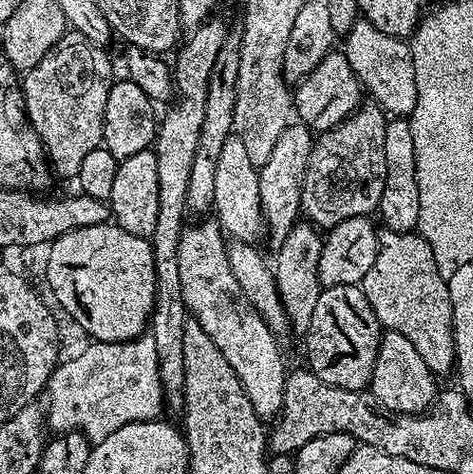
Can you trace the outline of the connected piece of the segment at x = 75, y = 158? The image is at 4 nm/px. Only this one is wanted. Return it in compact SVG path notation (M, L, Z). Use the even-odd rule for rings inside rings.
M68 32L61 40L57 40L57 44L53 44L53 48L49 48L49 52L45 52L37 68L22 75L23 109L27 111L31 127L37 132L43 151L47 154L50 169L56 175L64 174L65 177L74 179L78 175L81 163L85 161L86 154L103 145L105 100L109 96L109 88L113 81L107 52L104 47L92 44L85 36Z

